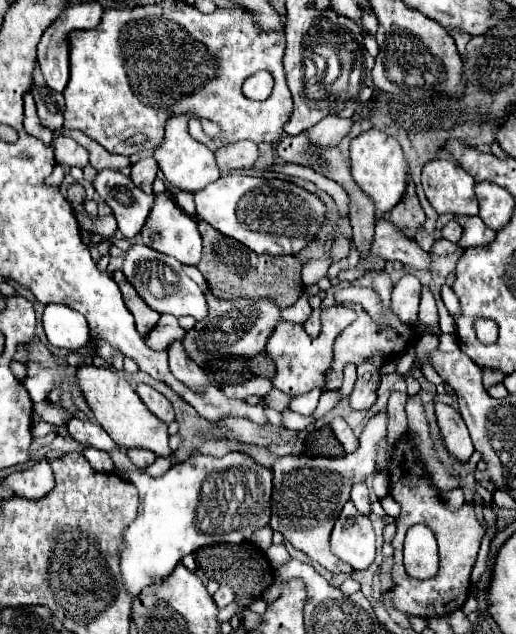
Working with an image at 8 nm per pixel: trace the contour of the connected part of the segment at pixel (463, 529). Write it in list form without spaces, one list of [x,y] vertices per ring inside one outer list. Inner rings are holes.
[[[403,436],[395,448],[391,468],[389,468],[389,480],[391,480],[391,492],[389,494],[401,506],[401,514],[395,520],[397,534],[391,542],[391,546],[395,548],[395,564],[393,564],[395,588],[393,588],[391,598],[393,598],[395,608],[405,612],[407,616],[419,616],[419,618],[445,616],[445,614],[451,614],[453,610],[461,608],[463,602],[467,600],[469,584],[471,584],[469,578],[471,578],[471,570],[473,570],[485,528],[477,522],[471,502],[467,502],[457,512],[447,510],[445,502],[441,500],[439,492],[429,482],[427,474],[423,472],[419,460],[411,448],[413,448],[411,438]],[[415,524],[429,526],[437,538],[437,544],[439,544],[439,572],[435,578],[429,578],[429,580],[411,578],[403,566],[403,540],[405,540],[407,530]]]

